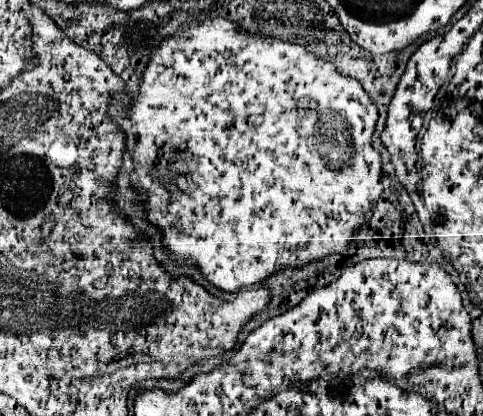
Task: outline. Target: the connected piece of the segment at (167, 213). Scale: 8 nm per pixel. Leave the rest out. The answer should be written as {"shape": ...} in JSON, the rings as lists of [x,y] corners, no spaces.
{"shape":[[[209,19],[201,25],[191,23],[189,29],[181,29],[177,35],[165,39],[157,53],[149,59],[141,81],[141,93],[129,109],[129,119],[135,123],[139,133],[139,143],[135,149],[135,157],[139,161],[131,176],[131,185],[149,203],[147,220],[165,229],[163,241],[167,249],[177,257],[193,257],[203,275],[219,289],[237,291],[239,287],[263,281],[283,267],[301,267],[329,253],[343,253],[347,249],[353,231],[371,217],[371,207],[377,203],[383,191],[383,185],[379,183],[381,157],[371,147],[377,117],[377,107],[357,79],[337,73],[331,63],[307,53],[303,47],[277,39],[251,37],[227,19]]]}

